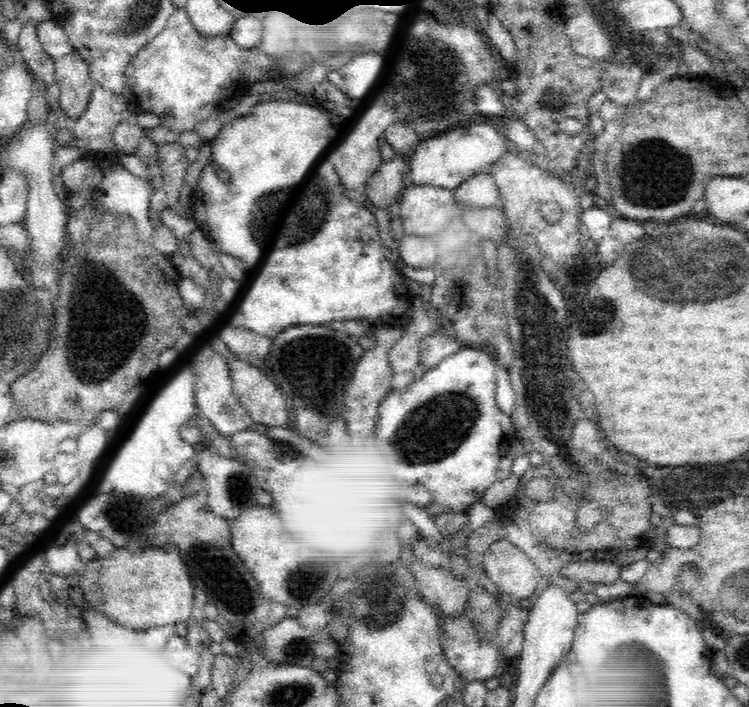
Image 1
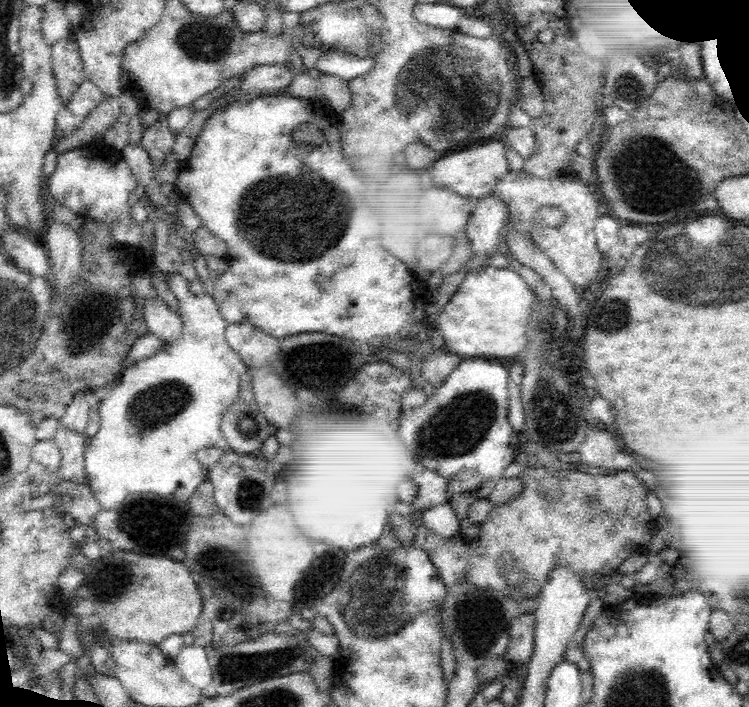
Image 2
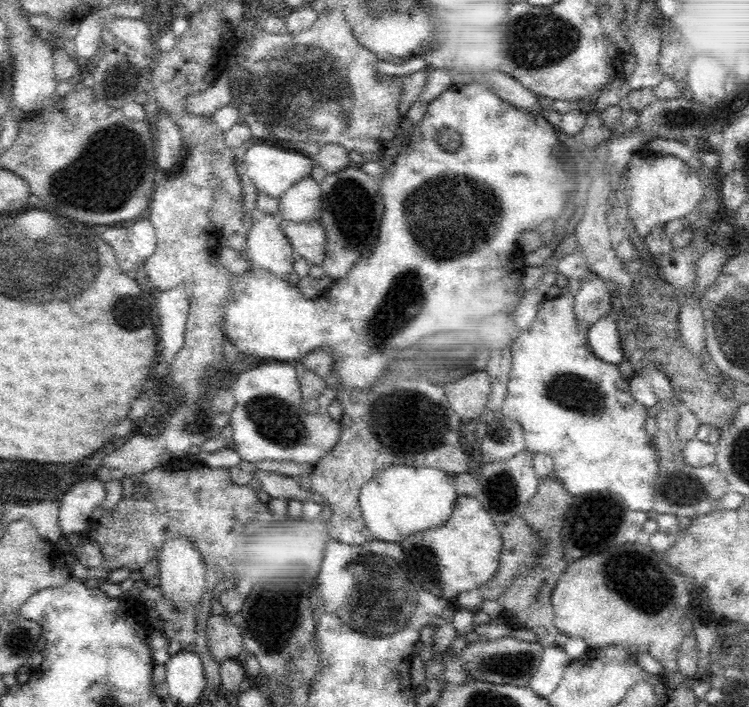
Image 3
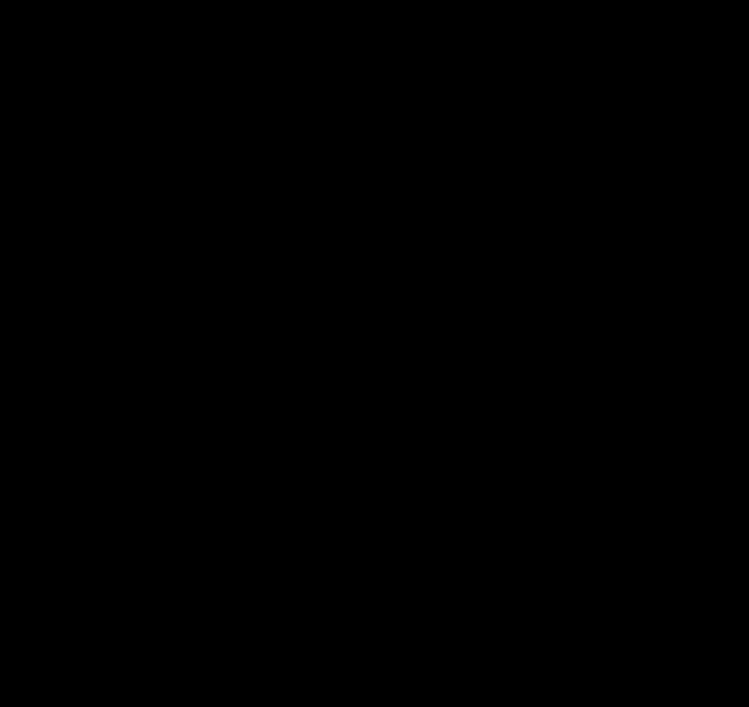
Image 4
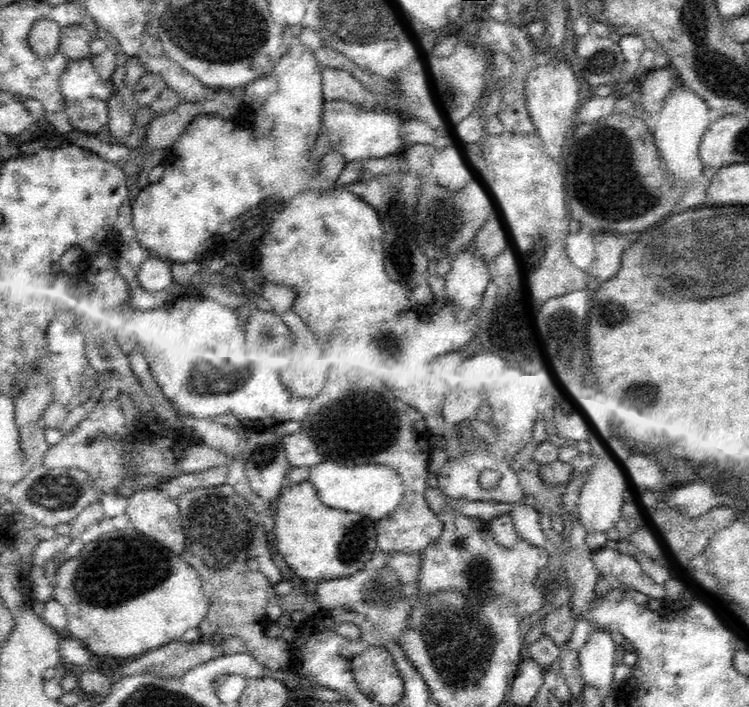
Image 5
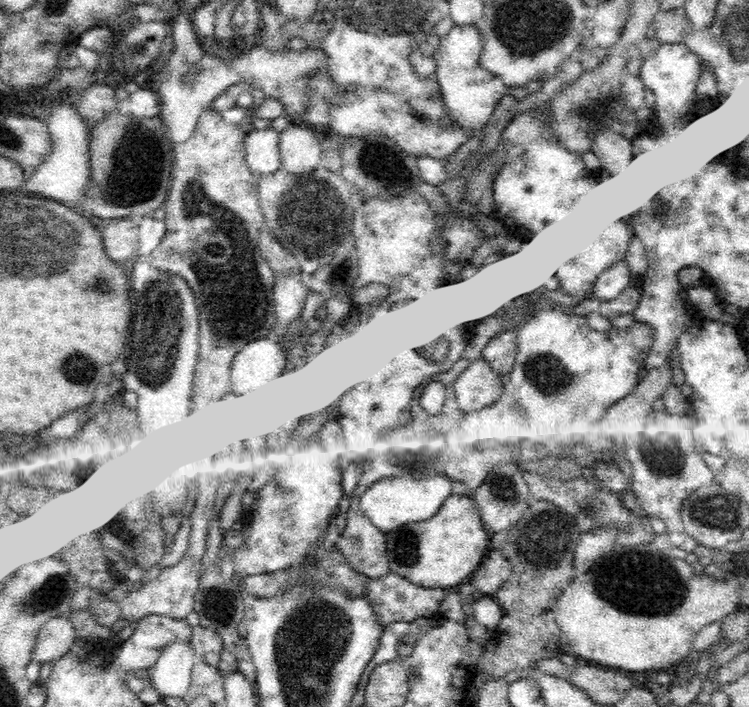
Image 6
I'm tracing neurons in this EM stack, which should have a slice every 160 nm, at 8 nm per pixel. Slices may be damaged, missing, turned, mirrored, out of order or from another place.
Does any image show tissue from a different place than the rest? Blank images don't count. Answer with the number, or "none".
none

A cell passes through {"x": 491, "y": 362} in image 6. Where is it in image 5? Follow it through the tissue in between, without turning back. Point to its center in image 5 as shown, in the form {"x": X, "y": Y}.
{"x": 264, "y": 332}

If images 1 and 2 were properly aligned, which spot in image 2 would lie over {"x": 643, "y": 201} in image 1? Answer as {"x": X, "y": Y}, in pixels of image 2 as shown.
{"x": 652, "y": 207}

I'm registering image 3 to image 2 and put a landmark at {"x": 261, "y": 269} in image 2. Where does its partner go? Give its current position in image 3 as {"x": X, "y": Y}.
{"x": 487, "y": 269}

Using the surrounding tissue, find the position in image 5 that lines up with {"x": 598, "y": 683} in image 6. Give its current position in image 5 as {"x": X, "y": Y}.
{"x": 163, "y": 667}

